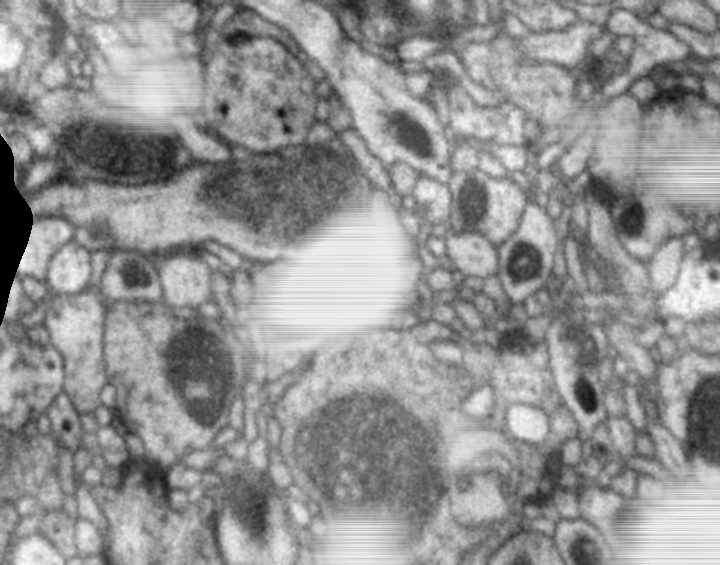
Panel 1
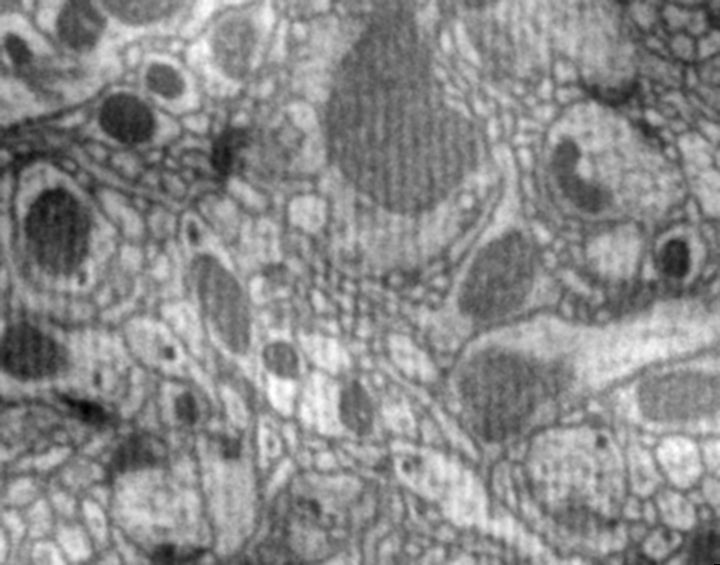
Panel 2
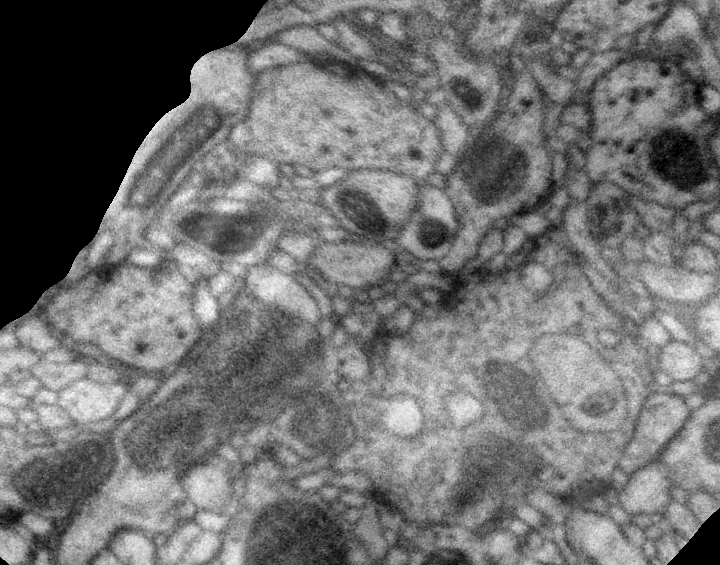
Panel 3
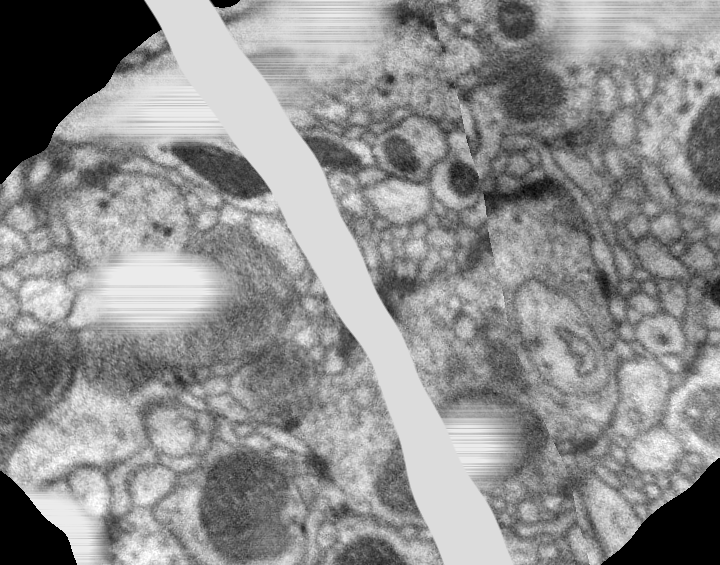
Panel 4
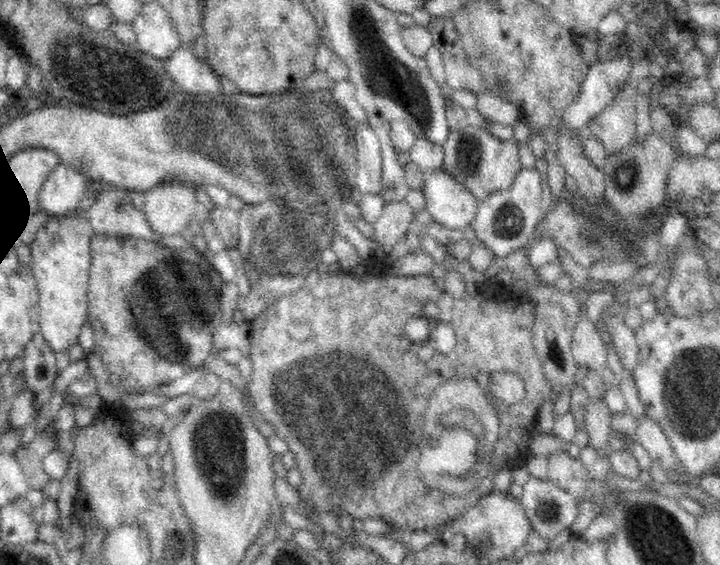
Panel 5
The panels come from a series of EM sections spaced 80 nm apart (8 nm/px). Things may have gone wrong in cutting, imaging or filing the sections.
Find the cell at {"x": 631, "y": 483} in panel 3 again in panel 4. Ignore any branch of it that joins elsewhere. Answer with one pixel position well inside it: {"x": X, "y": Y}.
{"x": 653, "y": 452}

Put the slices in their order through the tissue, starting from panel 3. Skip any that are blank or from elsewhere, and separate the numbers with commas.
3, 4, 5, 1, 2

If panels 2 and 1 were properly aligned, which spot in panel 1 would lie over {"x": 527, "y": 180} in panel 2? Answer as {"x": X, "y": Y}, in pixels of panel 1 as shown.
{"x": 255, "y": 387}

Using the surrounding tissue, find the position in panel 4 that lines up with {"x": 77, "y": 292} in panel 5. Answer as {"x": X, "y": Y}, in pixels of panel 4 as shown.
{"x": 172, "y": 561}

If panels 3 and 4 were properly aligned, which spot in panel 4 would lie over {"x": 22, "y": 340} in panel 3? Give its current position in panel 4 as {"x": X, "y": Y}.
{"x": 6, "y": 221}

